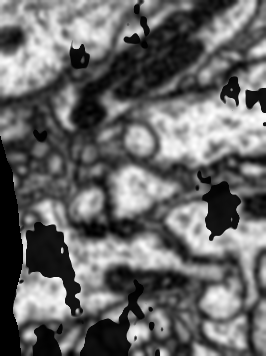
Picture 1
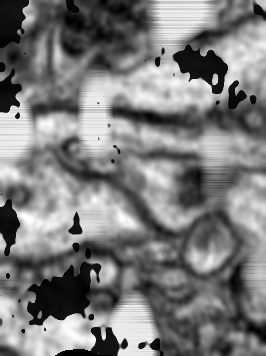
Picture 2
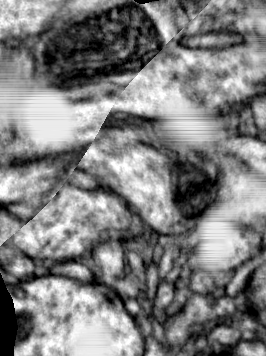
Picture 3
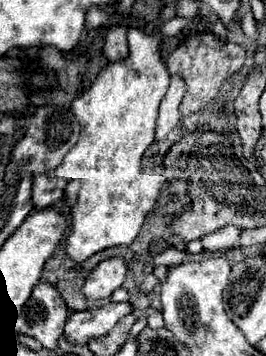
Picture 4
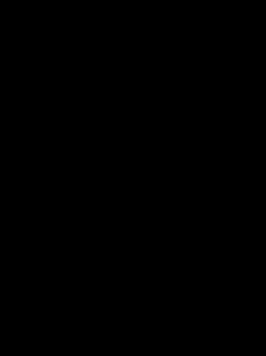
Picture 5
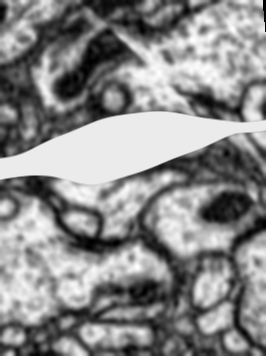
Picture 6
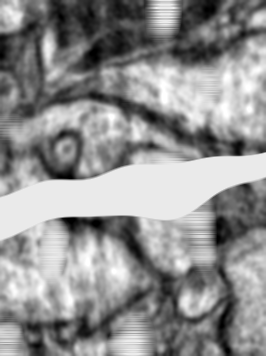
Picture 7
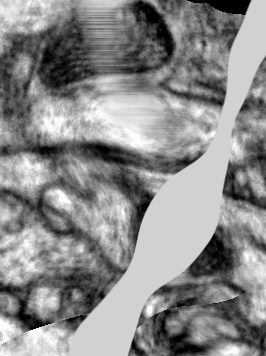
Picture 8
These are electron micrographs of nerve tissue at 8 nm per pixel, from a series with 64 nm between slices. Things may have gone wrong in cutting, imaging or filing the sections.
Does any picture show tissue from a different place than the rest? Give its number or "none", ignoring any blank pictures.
4

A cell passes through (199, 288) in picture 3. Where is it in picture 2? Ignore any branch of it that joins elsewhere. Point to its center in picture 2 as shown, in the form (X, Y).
(174, 277)

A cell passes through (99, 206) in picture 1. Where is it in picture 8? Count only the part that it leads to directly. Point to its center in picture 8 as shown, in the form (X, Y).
(129, 229)

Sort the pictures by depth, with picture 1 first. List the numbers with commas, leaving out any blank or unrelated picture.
1, 6, 7, 2, 8, 3

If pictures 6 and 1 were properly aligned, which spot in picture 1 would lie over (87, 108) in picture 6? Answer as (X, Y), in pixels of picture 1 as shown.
(111, 138)

